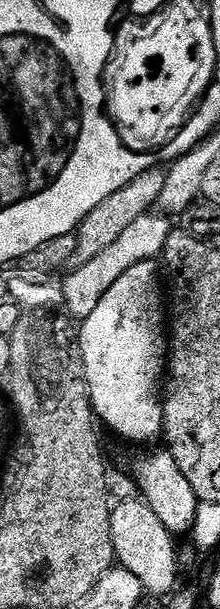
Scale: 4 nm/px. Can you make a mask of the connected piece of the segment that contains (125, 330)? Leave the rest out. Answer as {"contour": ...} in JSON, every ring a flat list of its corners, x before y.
{"contour":[[145,258,138,259,137,264,131,266,129,270,105,294,101,301,95,306,95,310,91,310,91,314,79,324,79,339,81,341,81,357,85,363,85,377,89,383,89,401,93,403,94,413,102,425,105,424,111,431,122,436,125,440,131,440,137,444,139,442,145,444,148,440,153,440,162,435,165,427,165,419,163,418,163,388,159,381,162,379,163,373,167,368,167,308,161,305,161,280,157,277,157,268,151,261]]}

